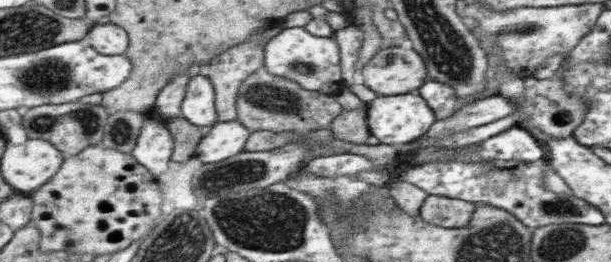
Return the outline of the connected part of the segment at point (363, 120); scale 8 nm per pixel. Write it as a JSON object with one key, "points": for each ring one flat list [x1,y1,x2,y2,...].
{"points":[[366,108,344,110,331,126,335,138,351,144,365,144,370,138]]}

